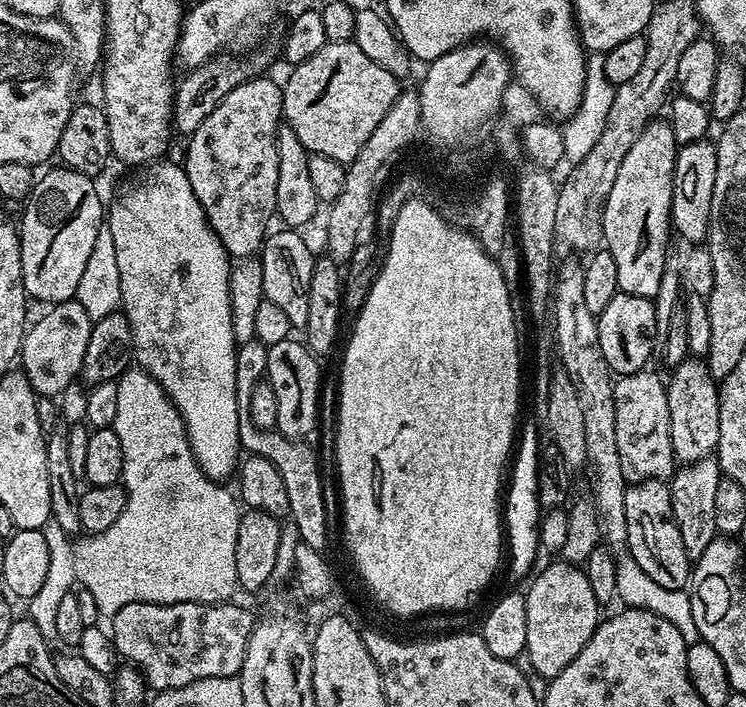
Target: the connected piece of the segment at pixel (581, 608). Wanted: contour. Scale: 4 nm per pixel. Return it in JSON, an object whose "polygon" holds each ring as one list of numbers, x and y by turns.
{"polygon":[[567,562,552,564,544,568,540,573,537,571,531,577,528,592,524,596,526,602,526,660,532,663,532,668,543,678,557,676,586,646,586,642,596,632,596,626,602,619,602,606,598,598,594,598,594,590,590,586,590,578,586,578,583,567]]}

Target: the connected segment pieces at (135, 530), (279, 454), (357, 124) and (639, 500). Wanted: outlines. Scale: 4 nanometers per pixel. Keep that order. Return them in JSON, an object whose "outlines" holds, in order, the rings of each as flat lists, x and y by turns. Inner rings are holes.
{"outlines":[[[139,366,129,367,116,385,120,408,111,428,118,434,118,443,122,445,122,483,129,494,135,493,136,483,144,484,145,490,152,495,152,504,144,500,136,504,136,500,130,498,126,510,122,510,118,522,114,522,110,530,84,538,88,540,73,539,74,547,68,552,68,580,76,580,81,589,94,594,98,610,108,618,130,602,222,604,231,601,235,597,232,595,238,592,234,550,238,550,242,508,237,497,233,493,232,497,223,483,210,479,198,466,184,419,150,373]],[[251,340,239,345,234,362,234,398,238,398,238,438,240,447,248,456,266,458,266,462,274,465,274,470,282,474,282,482,286,485,286,499,290,502,288,516,296,523,299,539,313,552,323,553,328,544,328,504,324,501,324,480,320,477,322,465,317,453,304,440,287,440,275,430,254,426,254,418,250,414,250,397,254,394,254,386,265,379,268,370,269,345,261,340]],[[351,40,324,44,322,50,314,54,314,58,306,58,306,62,295,65,291,71,288,81,283,81,282,84,283,119,287,127,292,128,294,134,298,134,298,142,302,142,302,146,306,146,311,155,322,155,345,166,358,158,362,146,366,146,366,138,374,134,374,130,382,122,382,118,386,118,390,106,394,106,402,91,401,81,394,74,390,74,390,70,382,70,378,62,366,58,366,54,362,54,362,50,358,50,358,46]],[[647,480,641,484,630,484,624,489,624,501,626,502,626,534,628,535,627,555,632,556,634,562,638,562,642,570,666,590,687,589,690,584,690,561,686,554,686,546,682,546,682,534,678,534,678,526,674,522,671,487,662,480]]]}

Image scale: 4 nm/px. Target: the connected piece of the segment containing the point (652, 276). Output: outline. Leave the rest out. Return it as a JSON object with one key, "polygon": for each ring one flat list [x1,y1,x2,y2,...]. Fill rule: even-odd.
{"polygon":[[657,118,647,124,622,160,622,166,618,166,618,178,614,178,604,203,602,244,614,254,620,291,647,300,658,294,664,268,670,264,668,239,674,236,672,187,677,151,674,130,667,119]]}

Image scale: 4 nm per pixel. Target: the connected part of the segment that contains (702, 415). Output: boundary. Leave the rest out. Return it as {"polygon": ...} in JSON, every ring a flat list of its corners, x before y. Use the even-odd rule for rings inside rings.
{"polygon":[[700,358,684,359,671,369,672,381,667,381,670,402,670,438,674,454,681,465,693,464,713,455,718,446,720,421,720,390,707,363]]}

